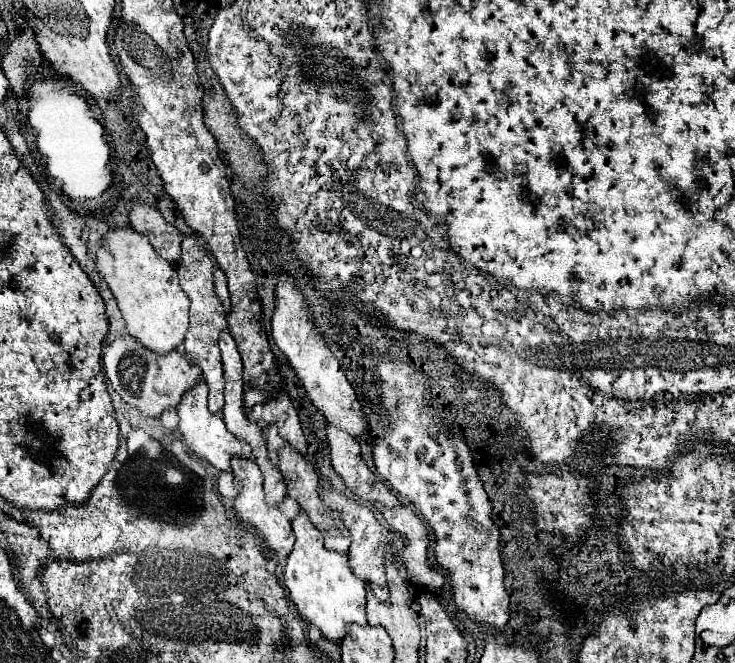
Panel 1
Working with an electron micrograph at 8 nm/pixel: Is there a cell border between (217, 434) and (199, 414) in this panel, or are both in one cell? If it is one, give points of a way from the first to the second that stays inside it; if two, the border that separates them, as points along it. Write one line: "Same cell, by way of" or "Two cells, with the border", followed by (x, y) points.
Same cell, by way of (207, 429)

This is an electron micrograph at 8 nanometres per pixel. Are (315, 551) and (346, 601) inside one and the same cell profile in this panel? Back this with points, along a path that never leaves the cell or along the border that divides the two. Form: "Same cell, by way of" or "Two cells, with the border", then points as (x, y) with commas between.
Same cell, by way of (332, 574)

